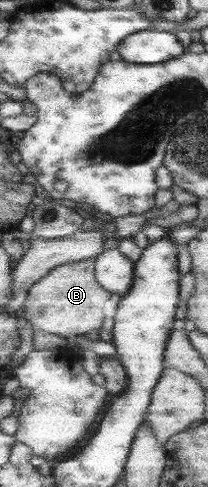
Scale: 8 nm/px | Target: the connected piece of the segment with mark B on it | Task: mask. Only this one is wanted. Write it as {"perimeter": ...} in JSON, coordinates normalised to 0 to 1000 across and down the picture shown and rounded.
{"perimeter":[[[447,530],[298,542],[255,548],[144,591],[115,651],[173,678],[351,696],[365,688],[476,678],[500,655],[490,626],[524,606],[524,598],[457,575]]]}

